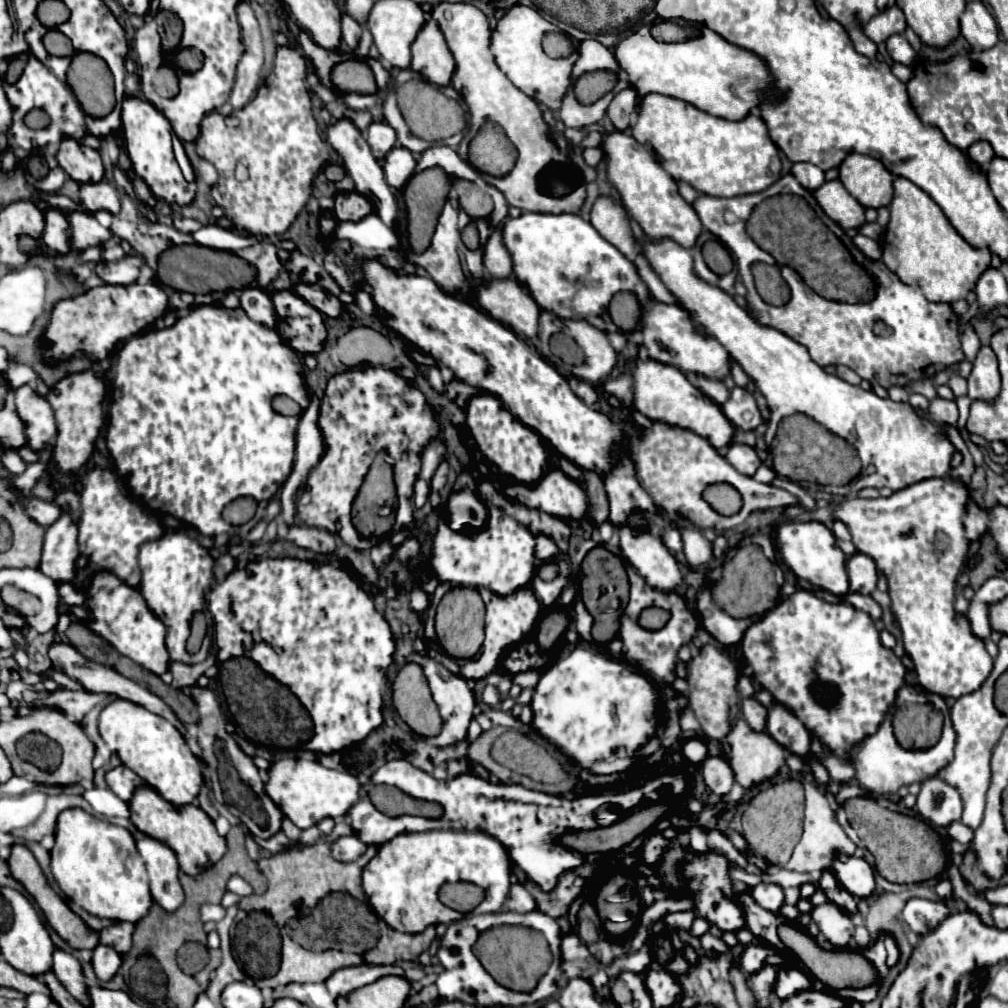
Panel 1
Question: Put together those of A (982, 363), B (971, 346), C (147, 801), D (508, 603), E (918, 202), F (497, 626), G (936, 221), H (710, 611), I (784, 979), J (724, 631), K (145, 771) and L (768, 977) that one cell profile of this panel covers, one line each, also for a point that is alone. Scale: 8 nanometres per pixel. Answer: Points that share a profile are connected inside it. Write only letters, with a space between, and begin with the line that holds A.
A
B
C
D F
E G
H J
I
K
L

